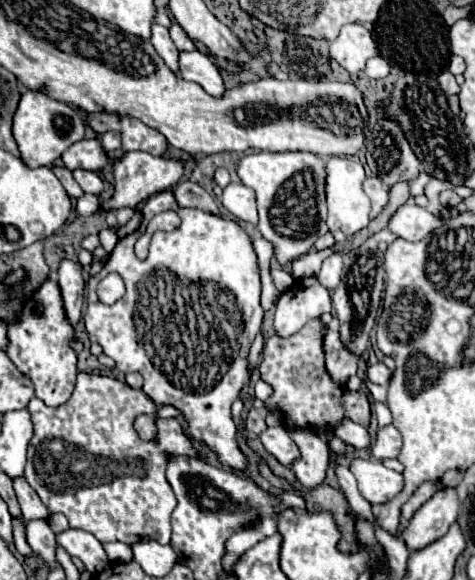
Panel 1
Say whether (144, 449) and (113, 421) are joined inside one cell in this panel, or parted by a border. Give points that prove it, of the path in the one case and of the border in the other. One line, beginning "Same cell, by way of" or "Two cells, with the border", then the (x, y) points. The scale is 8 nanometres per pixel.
Same cell, by way of (124, 450)

